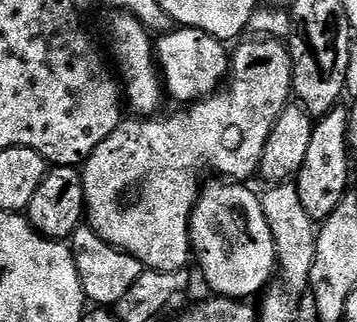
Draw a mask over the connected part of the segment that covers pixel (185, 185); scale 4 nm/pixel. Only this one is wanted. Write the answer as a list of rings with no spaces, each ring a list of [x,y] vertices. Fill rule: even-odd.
[[[255,36],[250,40],[252,42],[240,41],[238,43],[240,46],[233,50],[230,55],[231,73],[226,79],[225,85],[216,90],[211,97],[204,98],[194,103],[190,108],[184,109],[187,110],[184,114],[171,114],[168,118],[163,118],[164,116],[131,116],[128,122],[127,119],[120,121],[119,127],[109,136],[105,136],[105,140],[101,140],[101,144],[97,144],[94,152],[87,158],[86,162],[82,163],[86,221],[93,228],[93,232],[97,232],[97,236],[101,236],[101,240],[113,244],[113,248],[123,250],[137,260],[141,260],[141,264],[146,269],[160,270],[161,272],[177,272],[178,270],[188,269],[189,263],[187,261],[192,261],[193,258],[191,214],[195,210],[195,201],[199,198],[201,183],[204,181],[203,174],[211,173],[211,176],[222,176],[227,180],[247,180],[243,178],[256,177],[259,174],[261,156],[265,152],[265,144],[269,140],[269,132],[273,132],[281,112],[293,98],[291,88],[291,51],[277,38]]]

